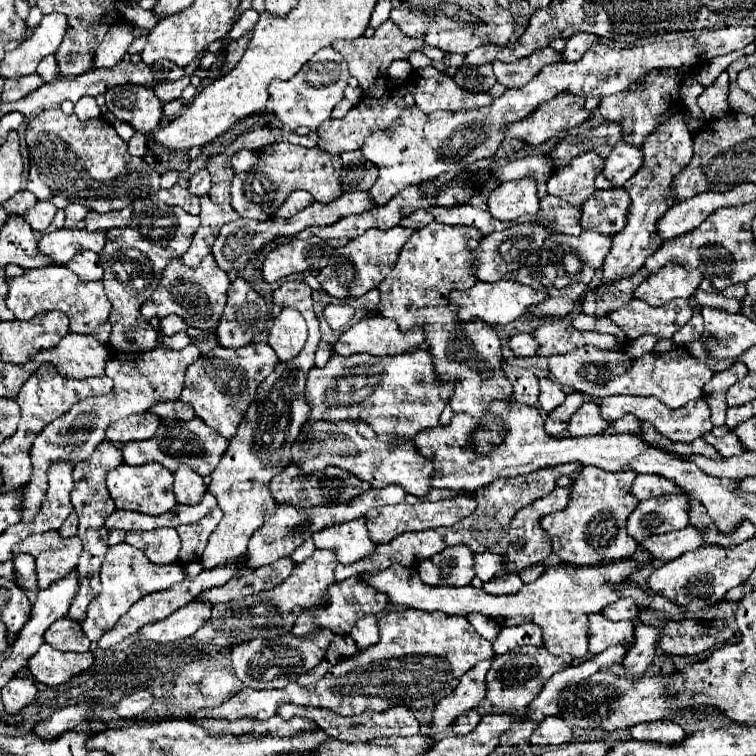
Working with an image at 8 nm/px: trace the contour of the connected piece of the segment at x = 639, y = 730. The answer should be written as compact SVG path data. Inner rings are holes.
M660 720L660 722L646 722L636 724L630 728L630 734L634 740L654 740L654 742L680 742L686 732L672 720Z

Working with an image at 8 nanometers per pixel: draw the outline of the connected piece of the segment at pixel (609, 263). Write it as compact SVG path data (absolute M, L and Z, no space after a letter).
M690 112L674 114L674 118L662 122L662 126L654 130L654 134L648 134L646 142L642 144L644 164L640 166L638 174L634 174L634 178L630 178L624 186L631 198L628 224L624 226L622 232L614 236L612 250L604 258L602 282L616 282L636 274L644 266L646 258L652 256L662 246L662 238L654 234L654 226L658 224L658 218L662 218L662 214L666 214L666 210L678 202L676 198L674 202L670 202L672 178L678 172L682 172L692 158L692 134L688 130L688 120L690 120Z

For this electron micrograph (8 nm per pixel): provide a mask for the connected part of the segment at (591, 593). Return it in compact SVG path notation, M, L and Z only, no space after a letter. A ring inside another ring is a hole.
M634 552L630 558L624 558L614 564L604 566L550 566L536 582L524 584L522 590L510 596L492 596L482 588L462 586L462 588L434 588L424 584L418 578L416 568L404 568L394 564L378 574L362 574L370 586L388 594L390 604L406 606L424 612L444 612L450 616L466 616L470 612L480 612L492 620L500 620L500 626L516 626L522 622L534 622L542 628L544 648L554 654L572 654L576 658L586 656L588 652L588 616L602 612L608 604L614 604L620 594L618 586L630 578L642 564L650 564L650 552Z

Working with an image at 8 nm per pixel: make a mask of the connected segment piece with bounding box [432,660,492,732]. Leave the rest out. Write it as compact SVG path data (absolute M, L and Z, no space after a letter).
M492 660L478 662L478 666L470 668L458 682L446 698L438 702L438 708L434 710L434 724L432 732L442 732L446 730L458 716L464 712L476 708L484 698L486 698L486 672L490 670Z

